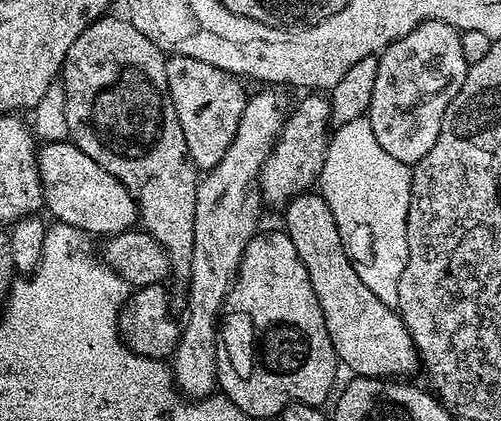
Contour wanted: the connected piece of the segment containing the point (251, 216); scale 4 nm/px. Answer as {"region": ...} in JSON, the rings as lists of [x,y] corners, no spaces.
{"region":[[[266,91],[270,93],[258,93],[255,97],[251,96],[246,102],[243,115],[240,117],[240,123],[236,127],[236,135],[232,139],[232,143],[228,147],[228,151],[224,151],[224,155],[220,159],[220,163],[213,165],[210,170],[199,180],[198,190],[196,191],[196,239],[192,243],[192,267],[190,268],[190,279],[188,288],[190,294],[186,297],[186,321],[184,317],[184,324],[181,326],[178,334],[178,346],[174,348],[174,355],[172,358],[172,368],[174,370],[174,384],[178,386],[178,392],[187,399],[197,399],[200,397],[209,397],[218,389],[218,350],[220,348],[220,314],[222,312],[222,305],[226,302],[226,296],[234,283],[235,277],[238,276],[238,268],[242,262],[244,251],[248,247],[248,243],[254,238],[255,233],[259,232],[260,225],[258,225],[258,205],[260,206],[260,193],[256,188],[258,183],[258,176],[262,173],[262,165],[268,159],[268,155],[272,151],[272,147],[278,142],[278,138],[282,136],[282,127],[285,125],[288,118],[288,104],[282,97],[277,97],[277,92]]]}

